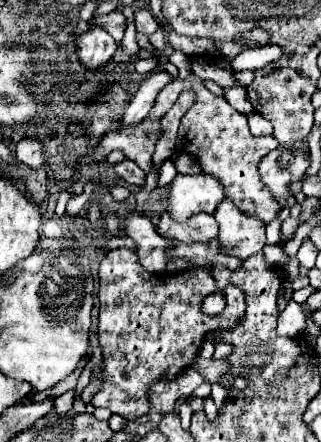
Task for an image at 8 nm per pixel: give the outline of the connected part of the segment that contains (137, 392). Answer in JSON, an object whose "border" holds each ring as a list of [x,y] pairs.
{"border":[[[116,248],[100,262],[98,276],[98,340],[106,364],[102,370],[102,388],[92,398],[92,404],[110,408],[126,420],[148,414],[152,408],[148,398],[150,386],[160,380],[174,380],[190,368],[208,334],[234,330],[246,314],[244,292],[234,284],[224,288],[226,308],[218,316],[210,318],[200,312],[202,298],[214,292],[214,280],[208,268],[154,274],[140,266],[132,250]]]}

